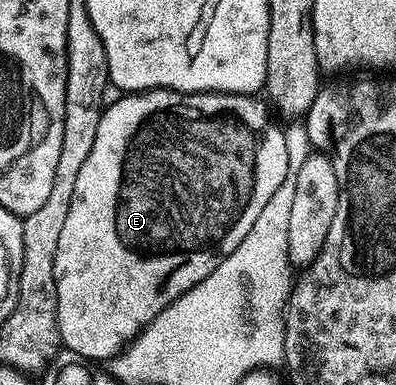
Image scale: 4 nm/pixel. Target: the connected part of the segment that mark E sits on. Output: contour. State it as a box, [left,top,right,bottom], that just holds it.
[55,89,289,363]

